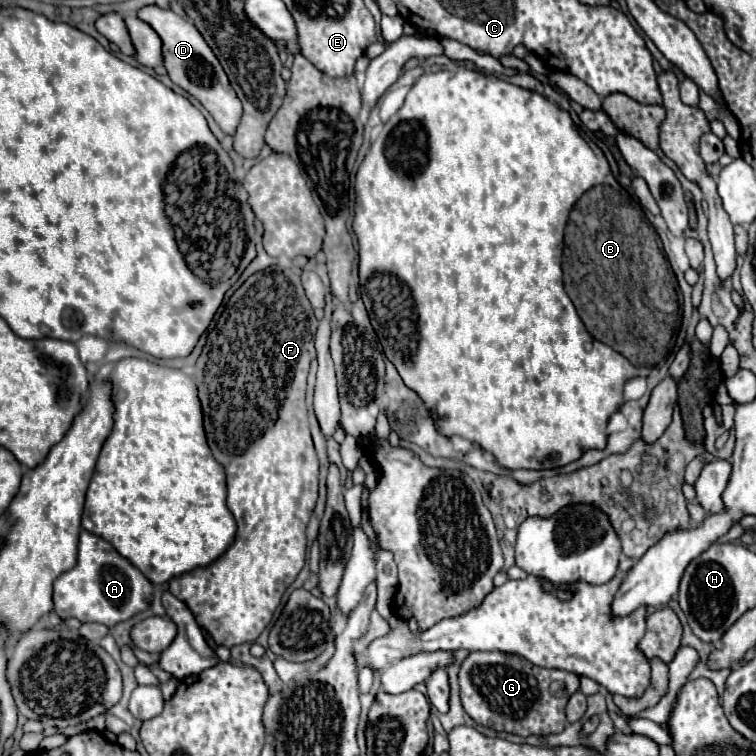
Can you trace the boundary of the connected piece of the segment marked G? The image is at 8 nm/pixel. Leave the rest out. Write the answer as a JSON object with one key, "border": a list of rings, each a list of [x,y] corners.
{"border":[[[471,651],[459,669],[459,689],[461,705],[475,723],[521,737],[551,735],[565,727],[565,705],[579,689],[579,677],[569,671],[539,669],[503,651]]]}

